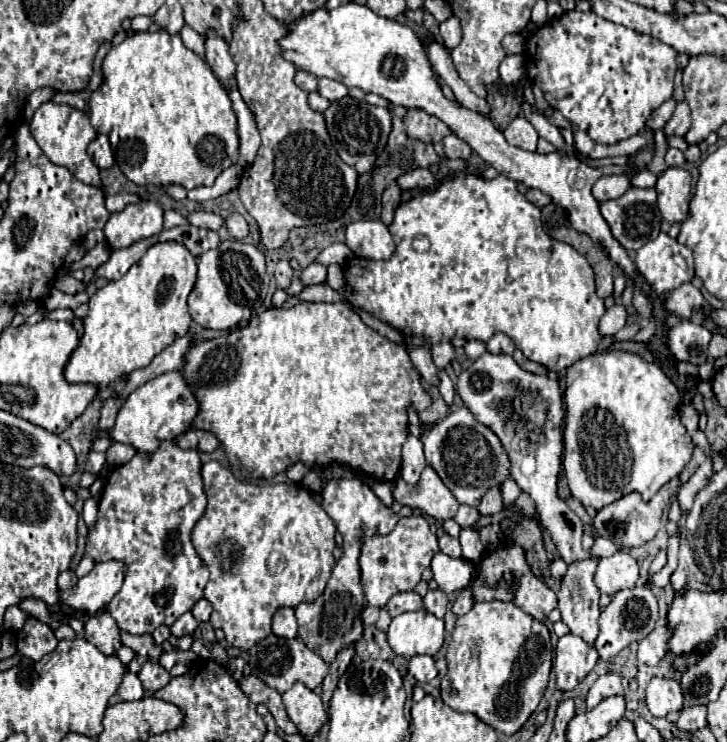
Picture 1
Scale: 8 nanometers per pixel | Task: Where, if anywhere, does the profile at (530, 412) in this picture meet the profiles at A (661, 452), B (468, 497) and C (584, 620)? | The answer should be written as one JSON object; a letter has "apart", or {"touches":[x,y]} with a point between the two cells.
{"A":{"touches":[562,430]},"B":{"touches":[494,435]},"C":{"touches":[579,559]}}

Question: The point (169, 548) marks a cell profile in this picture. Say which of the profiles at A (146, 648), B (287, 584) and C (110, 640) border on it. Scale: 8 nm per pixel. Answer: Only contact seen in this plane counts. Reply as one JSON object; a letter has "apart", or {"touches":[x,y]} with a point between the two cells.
{"A":{"touches":[135,633]},"B":{"touches":[195,525]},"C":{"touches":[114,620]}}

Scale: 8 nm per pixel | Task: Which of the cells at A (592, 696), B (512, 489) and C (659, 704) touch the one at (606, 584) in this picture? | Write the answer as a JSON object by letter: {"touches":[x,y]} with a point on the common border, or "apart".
{"A":"apart","B":"apart","C":"apart"}

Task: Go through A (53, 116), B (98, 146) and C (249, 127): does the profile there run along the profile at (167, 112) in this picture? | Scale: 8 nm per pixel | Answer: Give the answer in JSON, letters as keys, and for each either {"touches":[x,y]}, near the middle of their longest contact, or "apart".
{"A":{"touches":[91,123]},"B":{"touches":[109,144]},"C":{"touches":[235,124]}}

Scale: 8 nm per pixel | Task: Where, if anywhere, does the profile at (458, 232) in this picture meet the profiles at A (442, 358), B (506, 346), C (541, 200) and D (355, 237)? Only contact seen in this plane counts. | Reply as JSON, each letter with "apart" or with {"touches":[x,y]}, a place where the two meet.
{"A":{"touches":[440,341]},"B":{"touches":[506,335]},"C":{"touches":[530,201]},"D":{"touches":[381,259]}}

